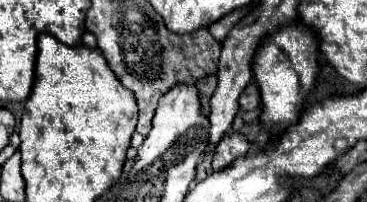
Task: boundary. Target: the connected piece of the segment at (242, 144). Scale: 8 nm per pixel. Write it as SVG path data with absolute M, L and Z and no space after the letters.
M228 131L216 151L214 151L214 161L212 161L212 169L214 171L222 171L224 167L232 165L236 159L240 157L246 157L248 155L248 139L240 133L234 133L234 131Z

